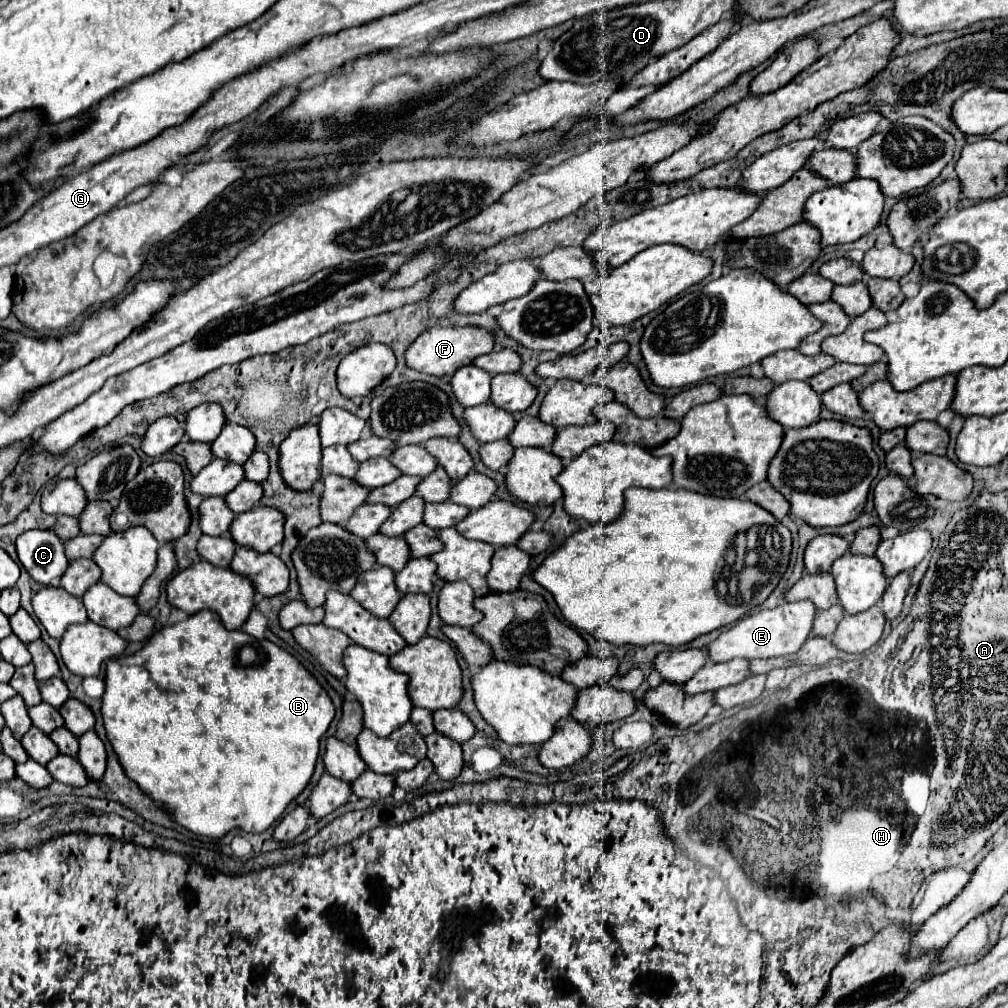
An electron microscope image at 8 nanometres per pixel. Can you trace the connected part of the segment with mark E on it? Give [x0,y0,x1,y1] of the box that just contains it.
[708,600,816,662]

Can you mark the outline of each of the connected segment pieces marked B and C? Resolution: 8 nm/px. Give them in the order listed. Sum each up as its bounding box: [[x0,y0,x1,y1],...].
[[102,610,336,838],[16,530,68,584]]

